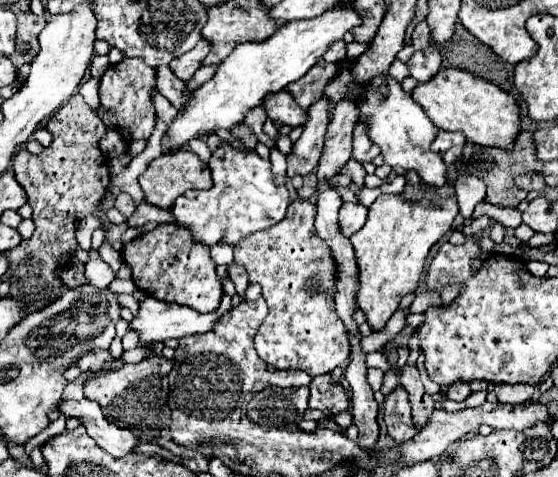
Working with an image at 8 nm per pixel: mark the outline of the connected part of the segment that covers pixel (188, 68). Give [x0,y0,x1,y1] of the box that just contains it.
[170,39,210,81]

